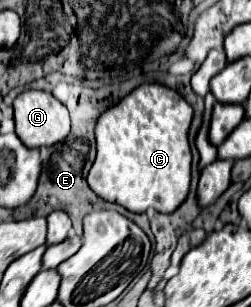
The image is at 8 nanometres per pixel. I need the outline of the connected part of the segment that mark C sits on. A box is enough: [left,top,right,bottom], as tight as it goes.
[87,84,193,214]

